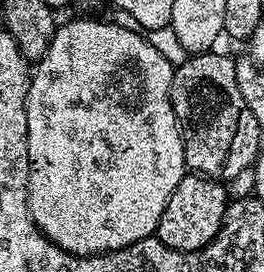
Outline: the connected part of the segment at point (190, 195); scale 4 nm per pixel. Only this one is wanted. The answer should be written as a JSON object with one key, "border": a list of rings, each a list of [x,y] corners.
{"border":[[[185,175],[178,183],[174,195],[170,195],[166,211],[162,211],[155,236],[166,247],[177,249],[180,253],[195,253],[197,249],[206,247],[218,235],[224,222],[224,212],[230,204],[230,196],[224,189],[227,188],[211,177]]]}

